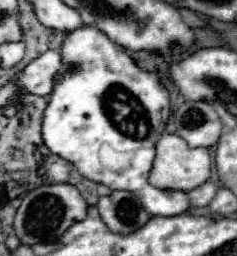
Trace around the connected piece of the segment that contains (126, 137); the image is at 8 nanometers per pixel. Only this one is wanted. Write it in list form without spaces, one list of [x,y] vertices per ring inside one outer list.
[[[81,27],[67,35],[65,45],[61,47],[61,55],[65,63],[75,63],[71,73],[57,77],[55,89],[49,95],[49,109],[45,109],[43,121],[43,141],[57,153],[65,157],[73,165],[77,165],[79,173],[95,183],[107,185],[111,191],[129,191],[135,193],[143,205],[143,209],[151,217],[171,217],[189,209],[185,191],[157,189],[149,185],[147,175],[155,157],[155,143],[161,131],[167,125],[171,115],[169,109],[169,93],[163,89],[157,73],[147,73],[135,65],[135,61],[119,49],[105,33],[95,27]]]

